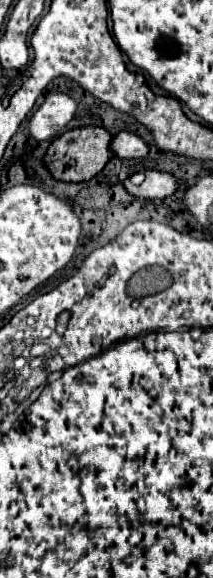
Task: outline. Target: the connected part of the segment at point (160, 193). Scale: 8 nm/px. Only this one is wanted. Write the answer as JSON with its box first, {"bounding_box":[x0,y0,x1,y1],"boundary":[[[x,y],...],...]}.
{"bounding_box":[125,171,177,199],"boundary":[[[145,171],[145,181],[141,185],[133,185],[131,181],[125,181],[125,189],[141,199],[165,199],[177,191],[177,177],[167,171]]]}

